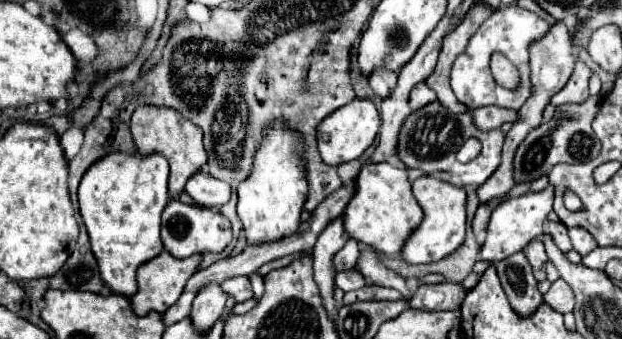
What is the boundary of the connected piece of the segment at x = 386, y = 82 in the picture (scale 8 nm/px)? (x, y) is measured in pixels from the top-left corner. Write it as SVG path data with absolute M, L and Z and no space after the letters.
M380 68L380 72L372 72L372 76L370 76L368 80L370 80L372 90L374 90L378 96L386 98L386 96L390 96L390 92L394 90L396 78L398 78L396 72L384 72L384 68Z

